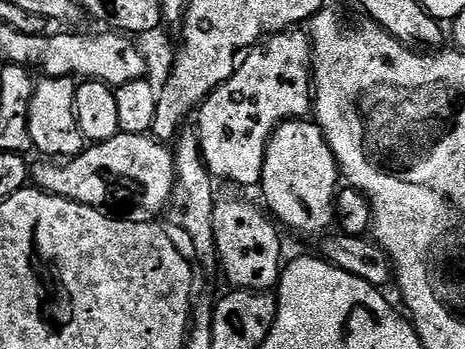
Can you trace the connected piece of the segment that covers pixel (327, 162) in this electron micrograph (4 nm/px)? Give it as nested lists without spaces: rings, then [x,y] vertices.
[[[306,118],[286,120],[277,128],[266,147],[260,191],[266,195],[265,207],[269,215],[279,225],[287,224],[302,236],[322,237],[331,231],[330,227],[335,227],[340,173],[336,158],[317,123]]]

